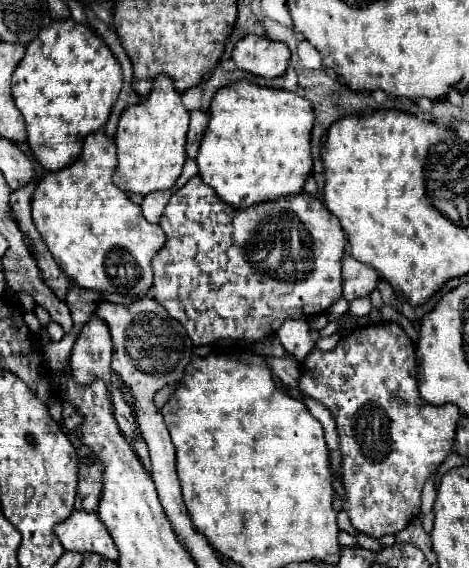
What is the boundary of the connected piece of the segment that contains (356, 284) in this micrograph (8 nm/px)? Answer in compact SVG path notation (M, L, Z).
M352 255L342 257L342 281L344 281L344 297L348 301L356 297L370 295L370 291L376 287L378 273L370 267L364 265L362 261L356 261Z

